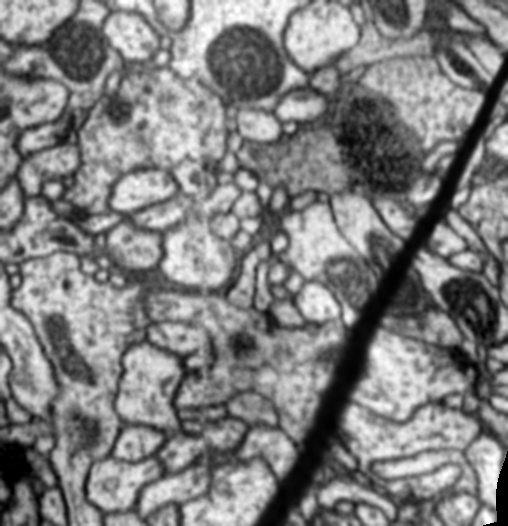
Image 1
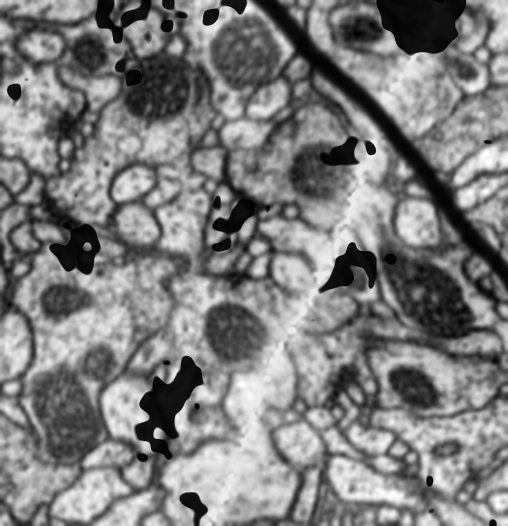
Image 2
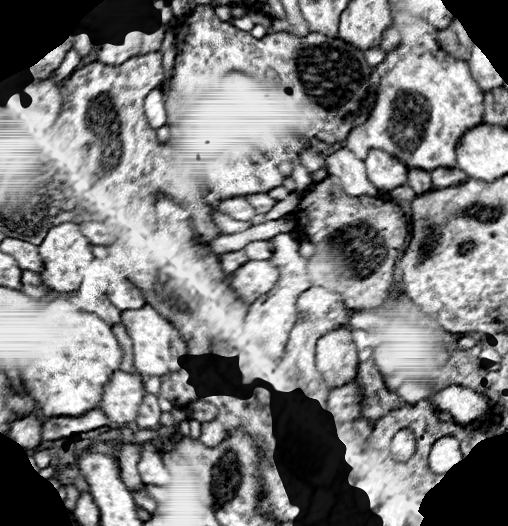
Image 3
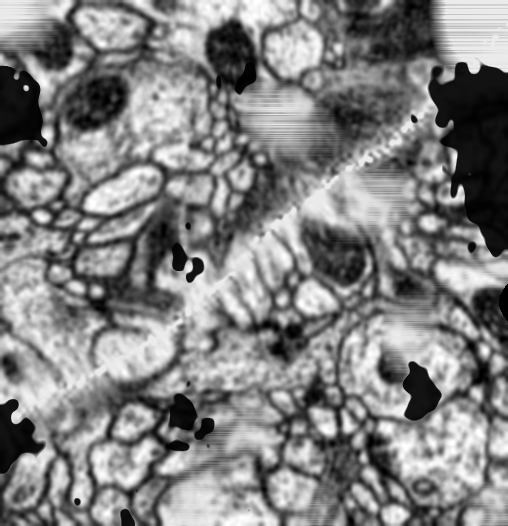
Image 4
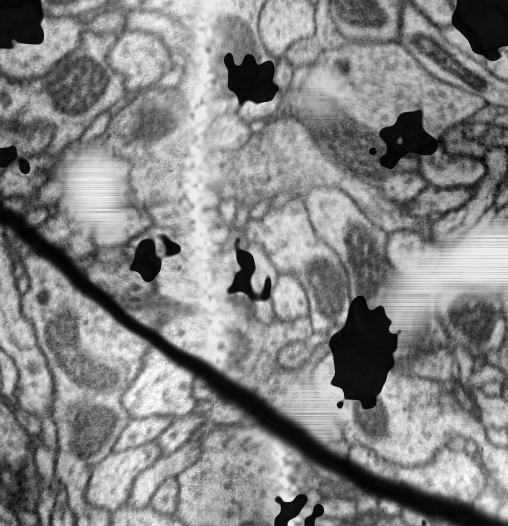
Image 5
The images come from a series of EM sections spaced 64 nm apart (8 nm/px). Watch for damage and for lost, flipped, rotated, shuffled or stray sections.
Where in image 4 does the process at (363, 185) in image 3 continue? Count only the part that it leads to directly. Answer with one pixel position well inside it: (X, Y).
(241, 102)

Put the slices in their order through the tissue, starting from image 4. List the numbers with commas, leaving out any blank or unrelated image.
4, 1, 5, 2, 3

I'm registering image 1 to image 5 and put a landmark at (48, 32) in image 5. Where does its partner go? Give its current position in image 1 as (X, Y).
(51, 0)

